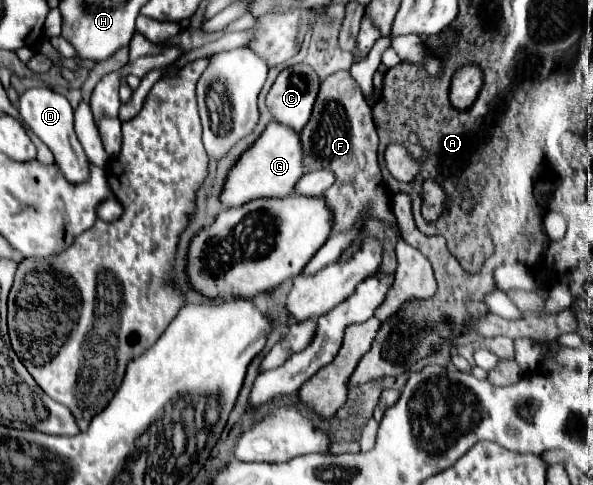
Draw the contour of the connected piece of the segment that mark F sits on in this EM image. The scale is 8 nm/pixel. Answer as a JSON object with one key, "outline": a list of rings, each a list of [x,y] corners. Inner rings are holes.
{"outline":[[[340,70],[322,82],[318,100],[314,104],[312,118],[306,124],[306,128],[302,130],[302,150],[306,156],[306,170],[330,168],[336,174],[336,182],[324,194],[324,198],[334,214],[334,230],[350,228],[350,224],[354,224],[354,220],[358,220],[358,212],[362,212],[362,208],[374,208],[374,218],[380,218],[386,222],[396,222],[396,218],[390,210],[390,198],[386,194],[386,186],[382,184],[382,174],[380,174],[380,166],[378,166],[378,134],[376,134],[376,128],[372,122],[372,110],[366,104],[358,82],[350,76],[348,70]]]}

